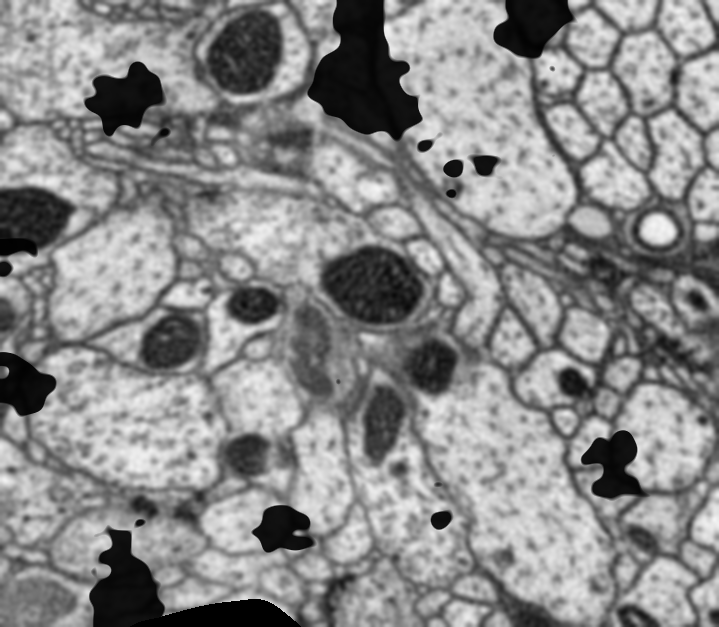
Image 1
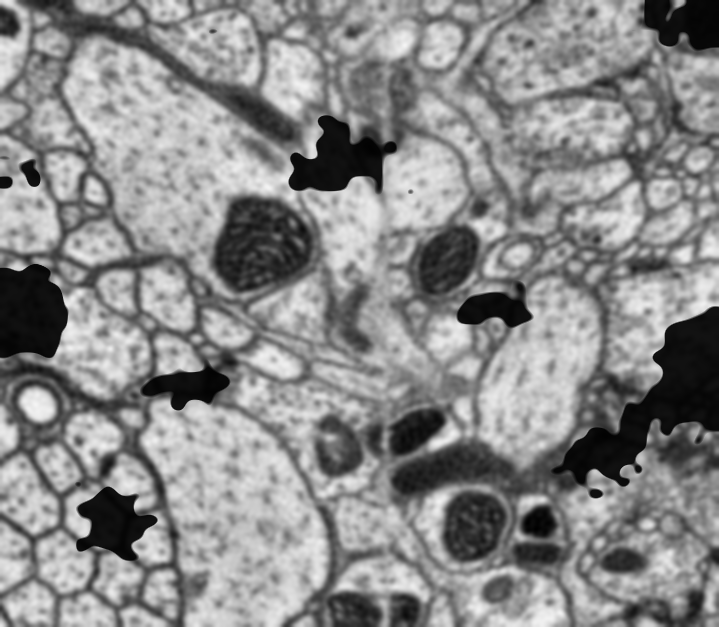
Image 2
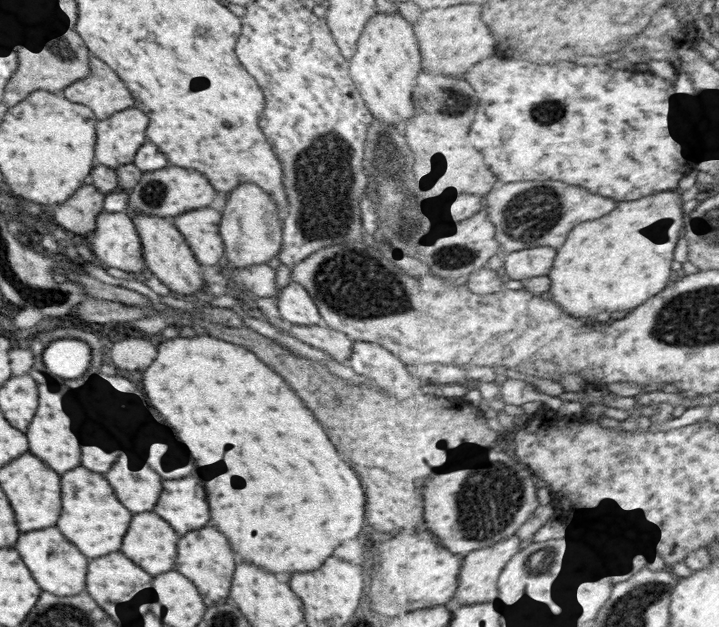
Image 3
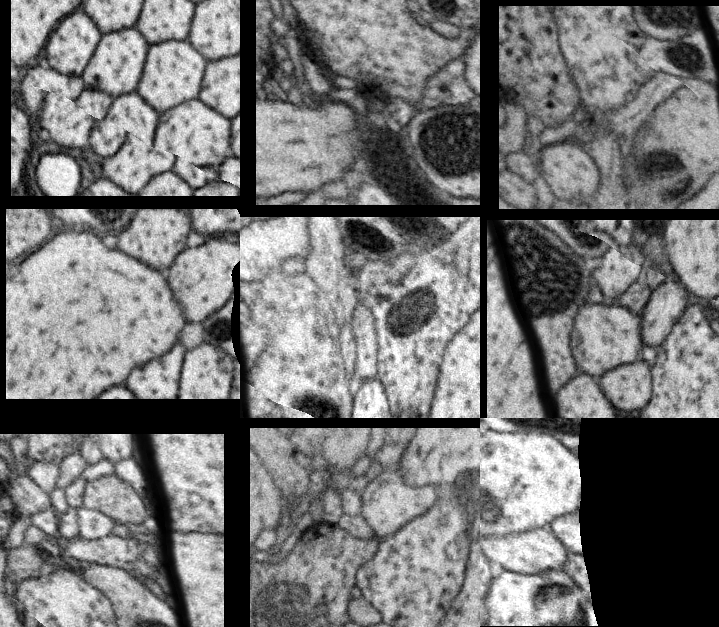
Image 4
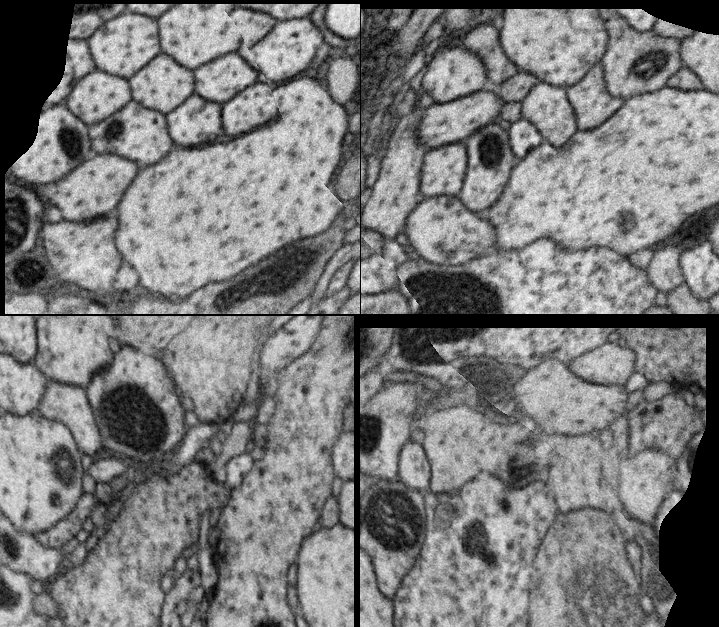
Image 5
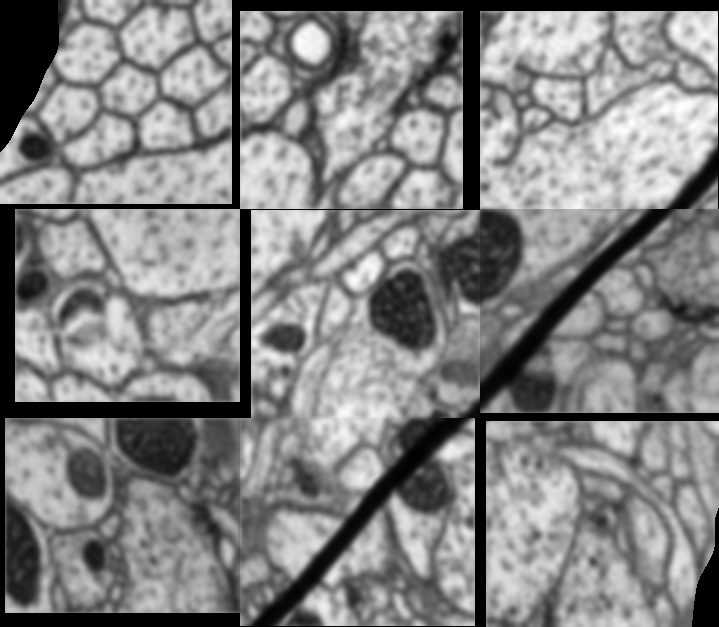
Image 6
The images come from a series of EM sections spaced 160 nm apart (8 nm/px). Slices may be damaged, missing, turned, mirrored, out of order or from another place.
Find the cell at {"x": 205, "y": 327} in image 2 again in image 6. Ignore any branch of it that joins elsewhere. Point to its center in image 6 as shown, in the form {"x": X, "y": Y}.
{"x": 403, "y": 241}

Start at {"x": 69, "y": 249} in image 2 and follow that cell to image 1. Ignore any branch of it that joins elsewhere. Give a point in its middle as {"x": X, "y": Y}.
{"x": 554, "y": 377}

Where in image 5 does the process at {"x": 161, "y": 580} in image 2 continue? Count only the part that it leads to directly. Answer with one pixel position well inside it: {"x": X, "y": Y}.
{"x": 139, "y": 134}

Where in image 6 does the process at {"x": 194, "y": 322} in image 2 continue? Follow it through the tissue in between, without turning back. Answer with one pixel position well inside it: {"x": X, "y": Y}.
{"x": 424, "y": 195}

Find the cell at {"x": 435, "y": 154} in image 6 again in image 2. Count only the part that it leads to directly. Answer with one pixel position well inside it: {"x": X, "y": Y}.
{"x": 116, "y": 288}

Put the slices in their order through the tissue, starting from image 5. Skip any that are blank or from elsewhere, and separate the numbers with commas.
5, 3, 1, 6, 4, 2

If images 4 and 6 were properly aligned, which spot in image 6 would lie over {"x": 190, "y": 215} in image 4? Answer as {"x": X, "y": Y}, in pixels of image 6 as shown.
{"x": 19, "y": 244}

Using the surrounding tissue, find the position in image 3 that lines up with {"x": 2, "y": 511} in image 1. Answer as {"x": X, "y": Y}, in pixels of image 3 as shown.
{"x": 699, "y": 28}

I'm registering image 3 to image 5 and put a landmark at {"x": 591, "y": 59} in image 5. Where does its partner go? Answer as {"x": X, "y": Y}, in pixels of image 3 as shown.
{"x": 61, "y": 103}

